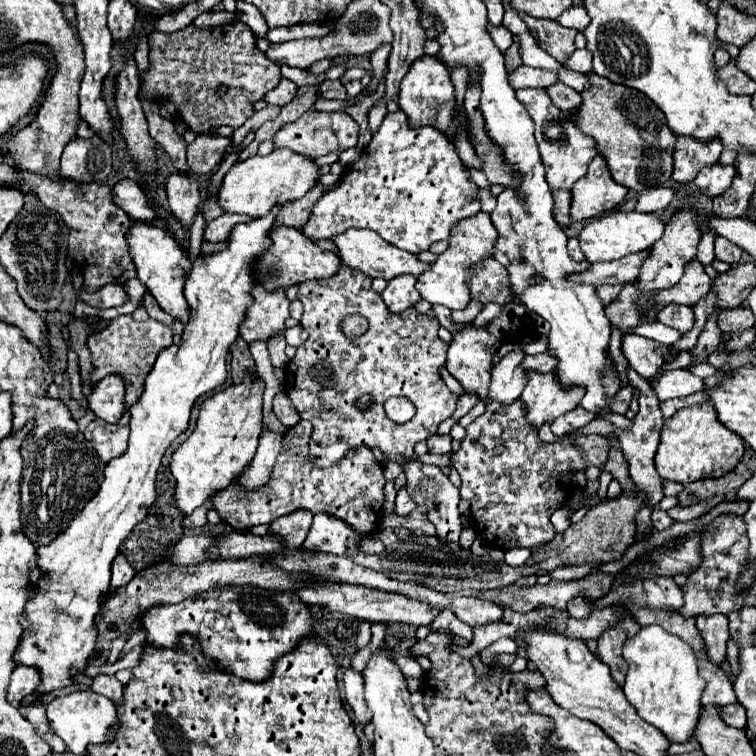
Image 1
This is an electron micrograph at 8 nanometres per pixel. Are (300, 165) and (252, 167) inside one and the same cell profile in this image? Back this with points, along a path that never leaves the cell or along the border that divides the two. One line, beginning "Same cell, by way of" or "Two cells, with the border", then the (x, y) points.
Same cell, by way of (276, 171)

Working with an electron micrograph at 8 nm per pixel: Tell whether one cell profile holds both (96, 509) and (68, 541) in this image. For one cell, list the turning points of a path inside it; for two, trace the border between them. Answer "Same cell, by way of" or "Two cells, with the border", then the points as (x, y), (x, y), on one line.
Same cell, by way of (85, 524)

